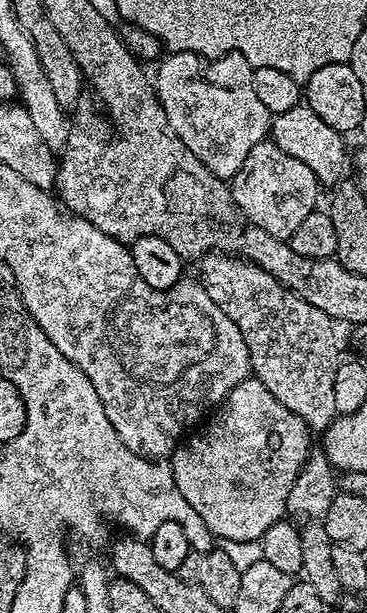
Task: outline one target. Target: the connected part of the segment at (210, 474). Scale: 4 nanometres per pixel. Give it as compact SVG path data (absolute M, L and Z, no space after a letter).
M248 378L237 384L213 416L214 421L206 428L206 436L191 435L185 442L179 443L169 457L174 481L180 494L184 494L188 506L200 514L204 526L208 526L208 530L219 541L261 541L264 530L283 519L286 512L286 499L292 490L292 482L296 482L298 471L305 464L308 455L308 429L257 378Z

